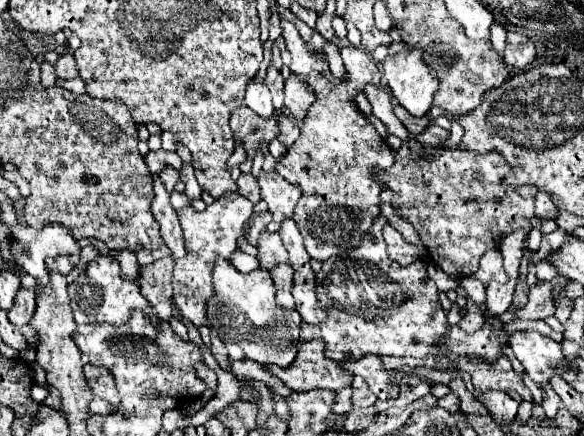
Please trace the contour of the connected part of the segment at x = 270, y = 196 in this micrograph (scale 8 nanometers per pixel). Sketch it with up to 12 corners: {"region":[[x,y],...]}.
{"region":[[261,172],[261,196],[273,214],[267,232],[293,216],[301,188],[277,172]]}

